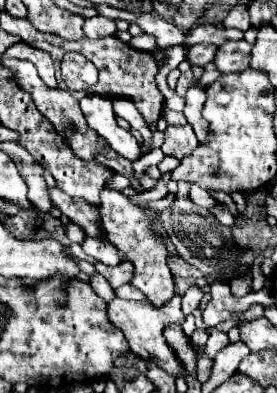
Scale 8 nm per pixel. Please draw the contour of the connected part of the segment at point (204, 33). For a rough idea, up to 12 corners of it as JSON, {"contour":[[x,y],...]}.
{"contour":[[197,25],[185,35],[187,45],[241,41],[239,29]]}

